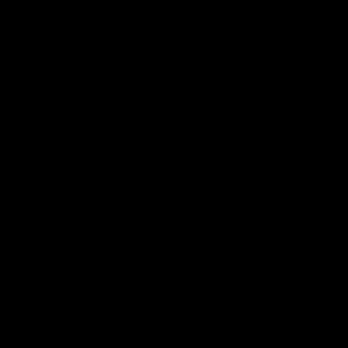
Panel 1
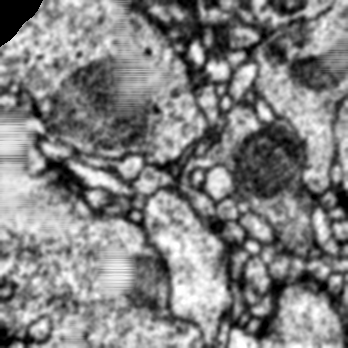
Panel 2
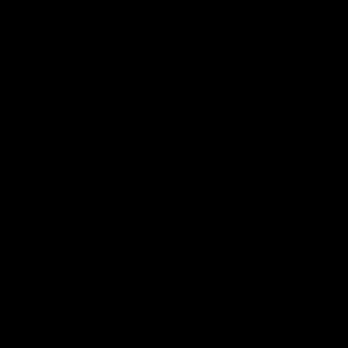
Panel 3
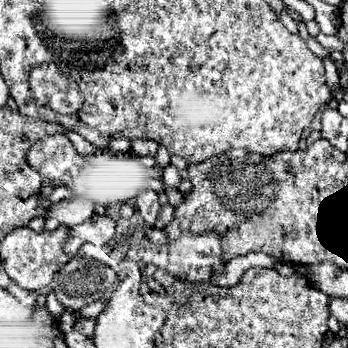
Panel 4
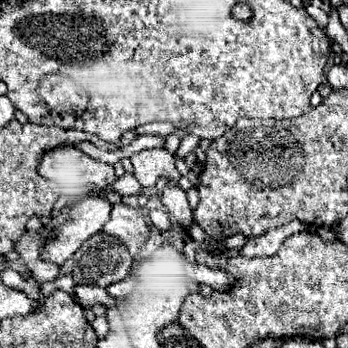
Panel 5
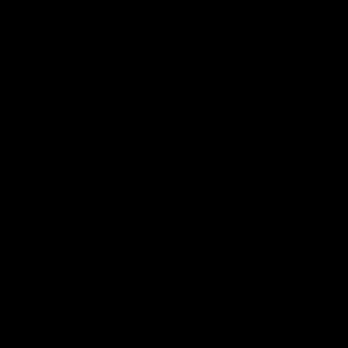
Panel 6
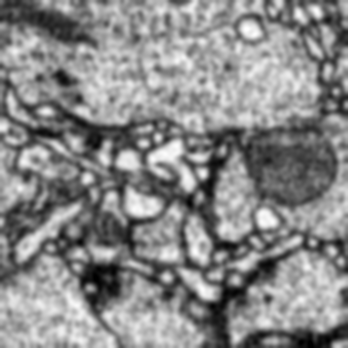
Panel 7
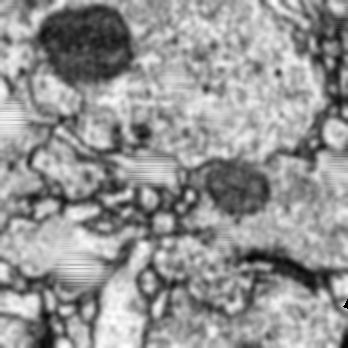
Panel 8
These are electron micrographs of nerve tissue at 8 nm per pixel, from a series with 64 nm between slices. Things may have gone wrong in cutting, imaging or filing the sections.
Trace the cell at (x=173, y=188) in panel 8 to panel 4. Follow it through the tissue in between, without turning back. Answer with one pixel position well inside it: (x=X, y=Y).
(x=171, y=177)

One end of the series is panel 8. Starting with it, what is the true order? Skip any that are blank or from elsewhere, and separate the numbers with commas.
8, 4, 5, 7, 2

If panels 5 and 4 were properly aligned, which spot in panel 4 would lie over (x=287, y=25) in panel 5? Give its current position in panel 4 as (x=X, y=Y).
(x=290, y=61)

